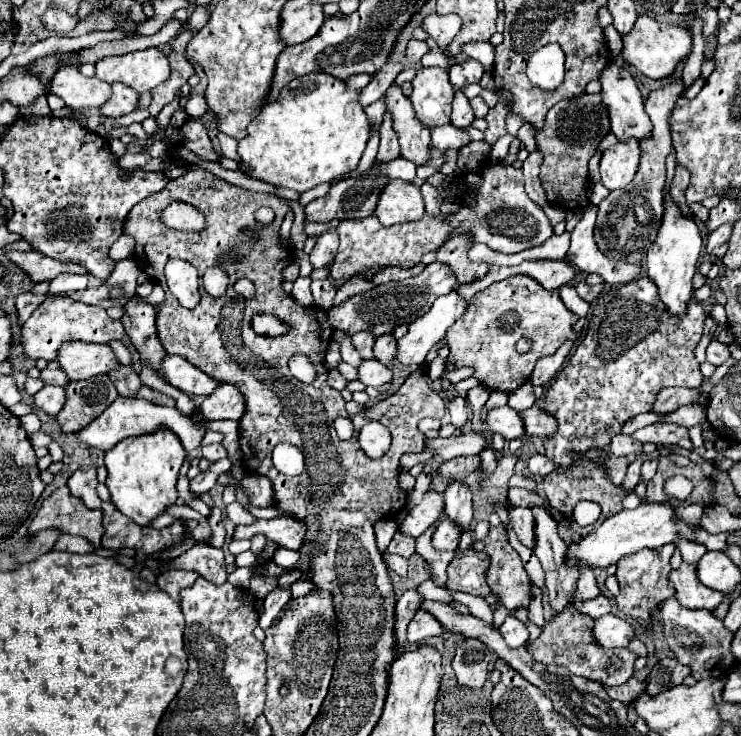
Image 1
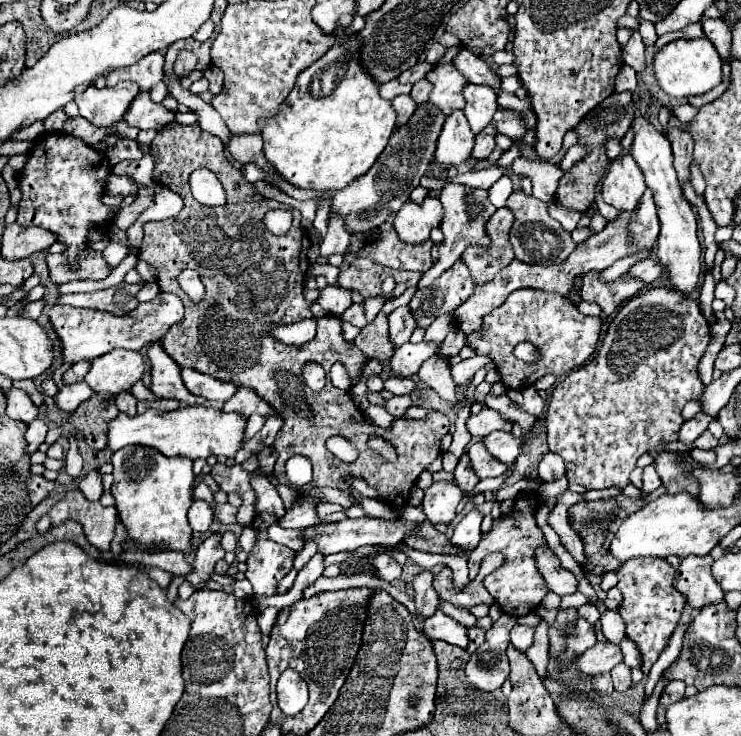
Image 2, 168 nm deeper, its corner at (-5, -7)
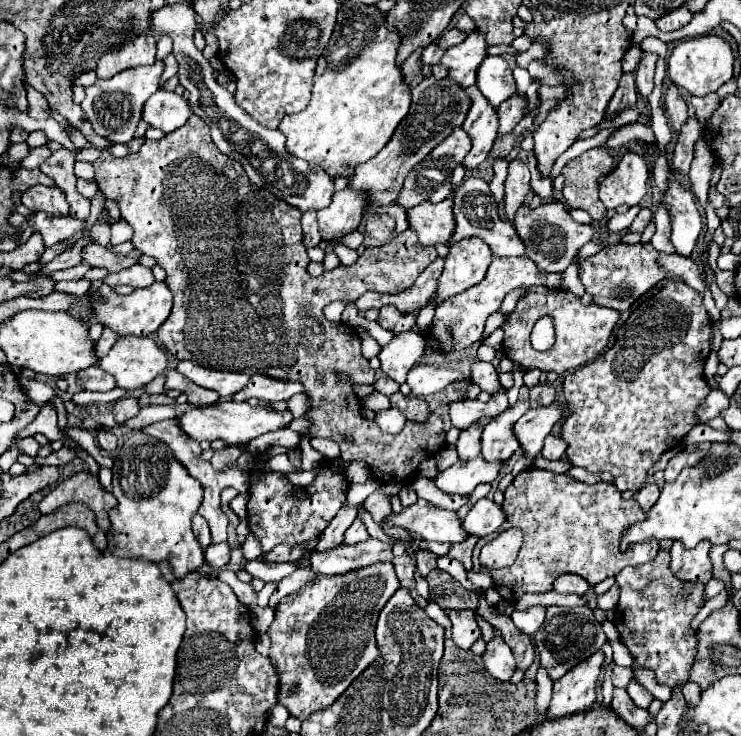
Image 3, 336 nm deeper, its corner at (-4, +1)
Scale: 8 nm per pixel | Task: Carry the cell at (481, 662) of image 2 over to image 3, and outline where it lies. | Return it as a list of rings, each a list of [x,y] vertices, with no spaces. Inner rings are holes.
[[[498,634],[486,644],[486,652],[482,654],[482,660],[484,660],[486,672],[502,682],[510,680],[510,676],[516,670],[516,660],[514,660],[508,644]]]

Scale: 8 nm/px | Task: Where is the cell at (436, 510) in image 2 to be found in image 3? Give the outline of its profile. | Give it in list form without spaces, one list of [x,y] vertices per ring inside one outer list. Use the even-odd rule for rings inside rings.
[[[482,456],[472,460],[472,464],[456,462],[448,470],[436,476],[436,486],[444,494],[470,494],[478,482],[494,482],[498,478],[500,464],[484,464]]]

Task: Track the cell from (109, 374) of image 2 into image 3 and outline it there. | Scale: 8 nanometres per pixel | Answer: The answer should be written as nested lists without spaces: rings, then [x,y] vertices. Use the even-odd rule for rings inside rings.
[[[120,338],[98,366],[114,376],[116,386],[136,390],[152,382],[166,368],[166,354],[152,338]]]

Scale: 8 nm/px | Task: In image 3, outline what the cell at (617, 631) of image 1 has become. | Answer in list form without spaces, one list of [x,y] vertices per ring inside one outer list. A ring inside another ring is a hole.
[[[598,650],[556,680],[548,718],[562,718],[592,708],[596,702],[596,680],[602,664],[604,652]]]

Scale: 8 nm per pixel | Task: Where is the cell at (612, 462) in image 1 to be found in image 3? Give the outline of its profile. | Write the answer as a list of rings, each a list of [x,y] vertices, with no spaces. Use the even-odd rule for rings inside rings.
[[[668,280],[654,296],[640,300],[626,322],[618,326],[616,340],[604,350],[604,356],[568,372],[564,378],[566,416],[558,436],[568,444],[568,460],[592,474],[612,474],[616,488],[622,492],[640,490],[646,482],[646,470],[666,450],[676,448],[696,424],[694,410],[710,392],[704,380],[704,362],[710,354],[708,340],[710,318],[702,306],[702,294],[682,280]]]

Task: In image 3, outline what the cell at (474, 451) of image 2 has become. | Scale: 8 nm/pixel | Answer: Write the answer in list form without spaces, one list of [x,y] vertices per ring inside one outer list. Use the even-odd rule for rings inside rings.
[[[520,388],[520,398],[518,402],[504,410],[496,420],[490,420],[484,426],[482,432],[482,458],[486,462],[498,462],[498,460],[508,460],[520,446],[516,444],[516,438],[512,436],[512,424],[530,408],[528,404],[528,388]]]

